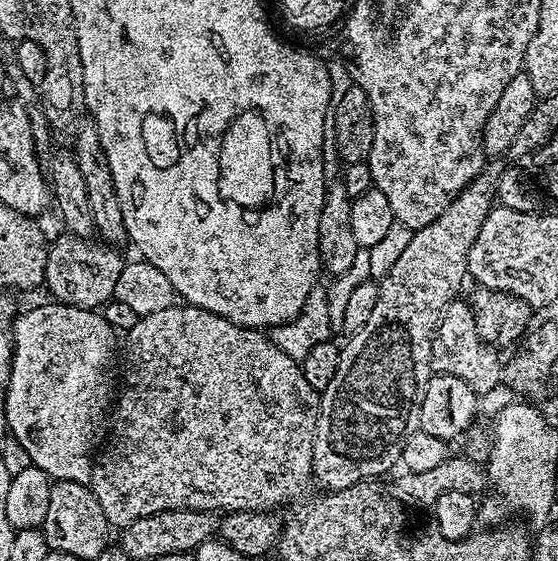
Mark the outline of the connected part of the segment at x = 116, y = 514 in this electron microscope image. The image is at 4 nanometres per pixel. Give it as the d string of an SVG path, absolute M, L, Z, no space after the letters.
M176 303L165 307L165 311L153 311L153 315L139 318L131 329L126 330L125 337L127 370L123 373L123 394L120 397L118 394L117 397L117 408L114 410L113 424L110 426L111 438L108 439L107 446L105 441L101 452L94 458L89 486L97 503L101 503L101 511L105 511L108 526L122 527L145 515L157 515L157 511L170 509L196 509L214 514L220 511L275 511L278 510L278 505L289 504L306 487L307 481L309 485L313 477L311 464L315 424L319 414L319 393L313 387L309 387L302 364L275 346L266 332L234 325L229 319L213 315L196 305Z

